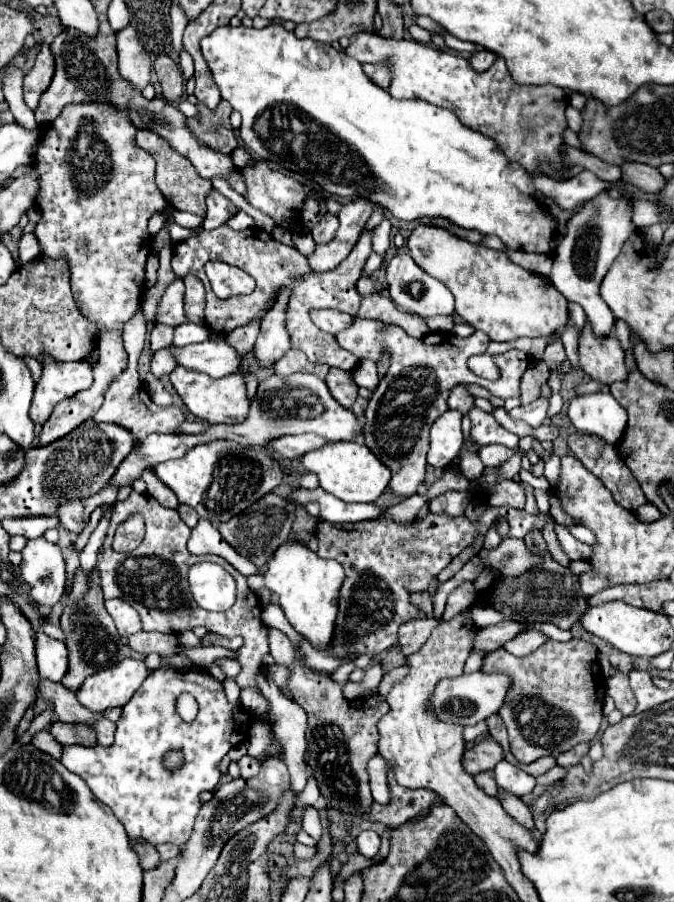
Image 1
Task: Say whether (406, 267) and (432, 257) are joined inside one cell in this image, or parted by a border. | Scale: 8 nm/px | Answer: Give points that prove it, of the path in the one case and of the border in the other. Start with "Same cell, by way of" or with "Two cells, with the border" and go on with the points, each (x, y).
Two cells, with the border (408, 253), (413, 258), (413, 261), (423, 268), (425, 273), (444, 283), (447, 289), (451, 291), (454, 297), (455, 313)

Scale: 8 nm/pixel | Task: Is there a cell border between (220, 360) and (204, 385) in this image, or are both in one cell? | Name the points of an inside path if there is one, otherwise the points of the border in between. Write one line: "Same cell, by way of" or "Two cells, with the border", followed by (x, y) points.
Two cells, with the border (179, 366), (206, 373), (214, 378), (223, 378), (237, 373), (243, 374), (246, 386), (249, 388), (248, 397), (250, 402)

